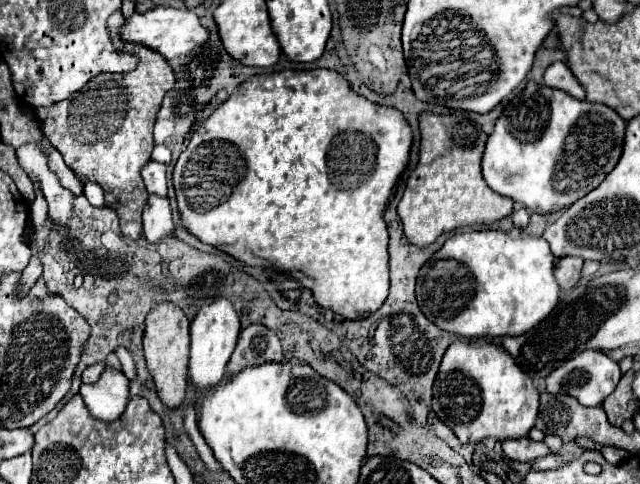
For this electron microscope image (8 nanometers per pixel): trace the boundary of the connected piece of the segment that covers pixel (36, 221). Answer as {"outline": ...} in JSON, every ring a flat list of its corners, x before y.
{"outline":[[33,181,33,189,35,189,35,201,31,203,31,225,41,227,47,217,47,201,45,201,45,197,41,193,41,185,37,181]]}

